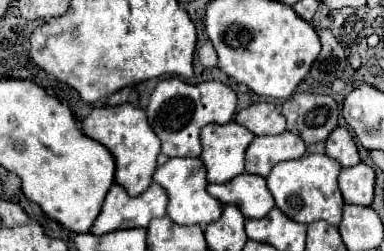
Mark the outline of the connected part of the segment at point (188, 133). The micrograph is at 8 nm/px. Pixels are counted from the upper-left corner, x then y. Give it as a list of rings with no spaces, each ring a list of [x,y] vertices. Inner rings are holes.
[[[169,77],[161,79],[153,89],[145,113],[149,125],[161,139],[161,151],[167,157],[199,157],[201,127],[209,123],[225,125],[233,121],[235,107],[237,107],[237,95],[221,81],[205,81],[199,85],[189,85],[177,77]]]

